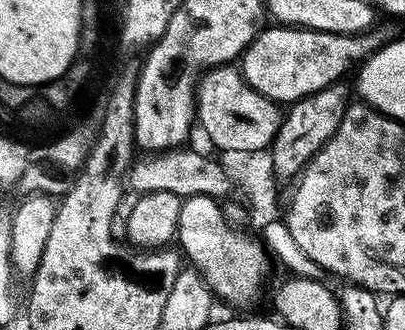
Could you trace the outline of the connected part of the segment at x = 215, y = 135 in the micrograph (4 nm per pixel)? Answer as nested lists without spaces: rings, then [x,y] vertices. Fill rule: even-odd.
[[[228,64],[215,66],[200,75],[196,85],[196,119],[218,151],[253,152],[270,147],[281,121],[281,110],[276,103],[252,88],[238,67]]]

